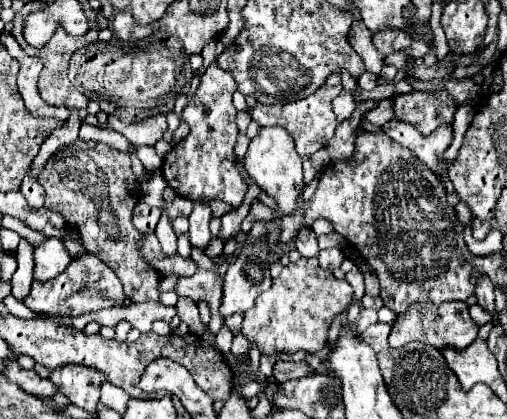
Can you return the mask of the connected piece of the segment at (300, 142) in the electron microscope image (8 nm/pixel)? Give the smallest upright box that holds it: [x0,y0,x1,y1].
[250,74,342,156]

